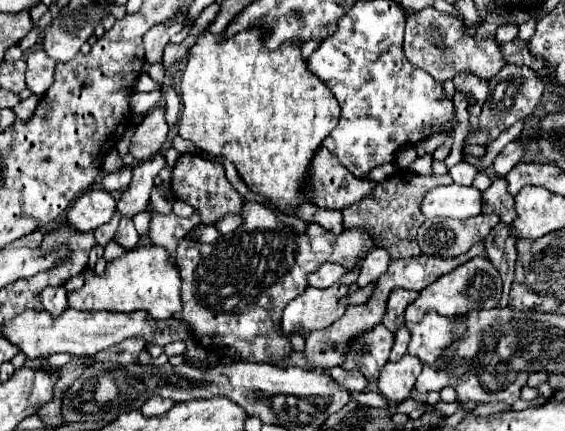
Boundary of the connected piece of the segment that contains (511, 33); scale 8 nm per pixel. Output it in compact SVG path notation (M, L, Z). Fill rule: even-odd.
M504 23L496 29L496 41L498 43L508 43L508 41L514 41L516 37L518 37L518 25Z

